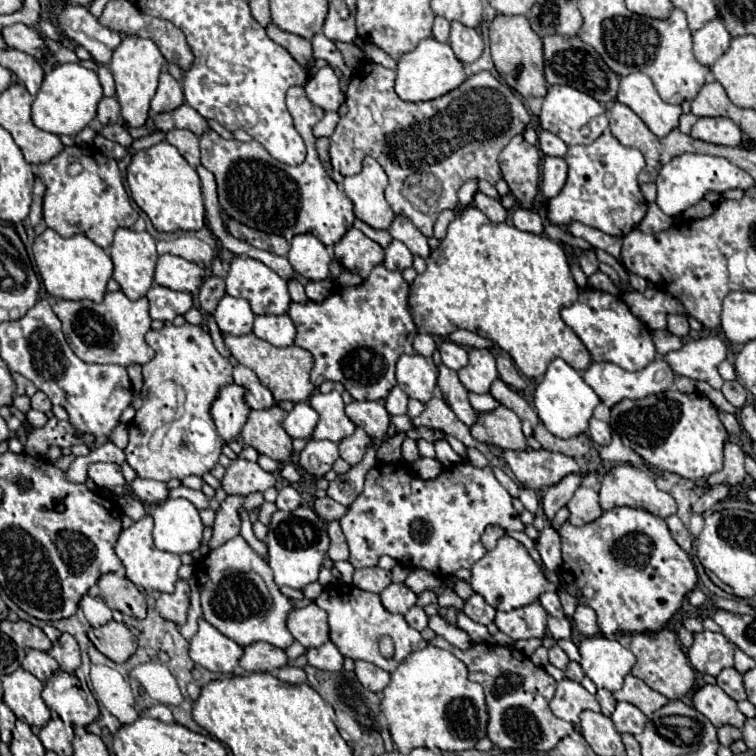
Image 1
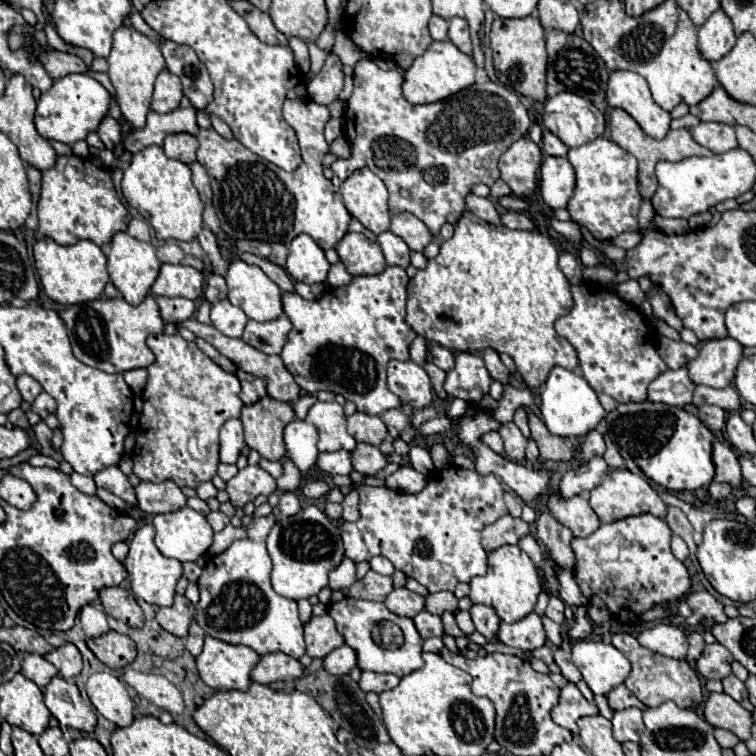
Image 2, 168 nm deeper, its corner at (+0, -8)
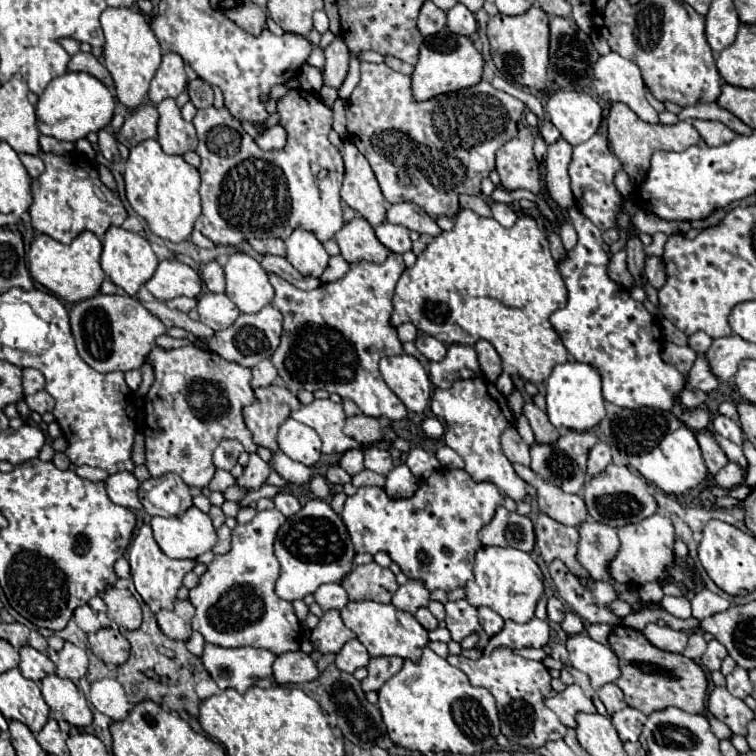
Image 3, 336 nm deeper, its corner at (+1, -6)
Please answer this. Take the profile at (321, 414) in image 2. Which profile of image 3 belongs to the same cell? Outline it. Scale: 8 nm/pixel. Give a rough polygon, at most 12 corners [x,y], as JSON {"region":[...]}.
{"region":[[313,400],[291,412],[311,426],[323,454],[365,448],[343,434],[345,412],[333,400]]}

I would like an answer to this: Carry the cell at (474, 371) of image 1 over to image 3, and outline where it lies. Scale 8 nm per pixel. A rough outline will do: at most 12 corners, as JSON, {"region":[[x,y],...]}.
{"region":[[451,344],[443,362],[431,362],[435,388],[479,378],[473,346]]}

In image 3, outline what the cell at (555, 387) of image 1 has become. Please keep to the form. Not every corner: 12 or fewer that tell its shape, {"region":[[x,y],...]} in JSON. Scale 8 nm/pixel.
{"region":[[581,362],[545,382],[555,428],[591,430],[605,418],[601,378]]}

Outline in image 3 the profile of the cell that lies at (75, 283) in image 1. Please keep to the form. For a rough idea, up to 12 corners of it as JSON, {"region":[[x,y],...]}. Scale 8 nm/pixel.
{"region":[[37,236],[35,282],[65,302],[95,296],[105,280],[101,242]]}

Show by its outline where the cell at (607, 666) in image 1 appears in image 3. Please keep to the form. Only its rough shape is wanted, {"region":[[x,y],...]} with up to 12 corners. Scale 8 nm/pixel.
{"region":[[585,632],[569,636],[573,668],[593,690],[621,676],[619,658]]}

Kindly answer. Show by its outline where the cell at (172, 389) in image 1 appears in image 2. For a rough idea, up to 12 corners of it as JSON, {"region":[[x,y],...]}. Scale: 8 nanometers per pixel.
{"region":[[156,334],[140,480],[208,482],[240,382],[194,342]]}

